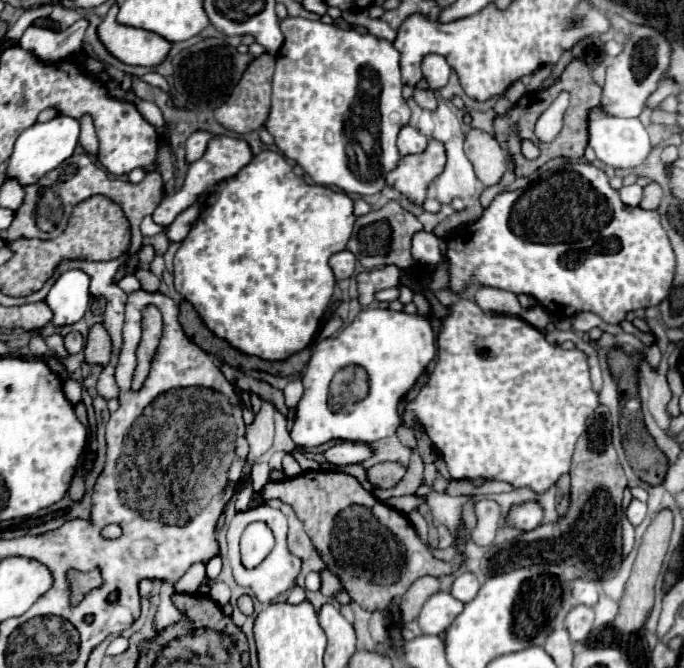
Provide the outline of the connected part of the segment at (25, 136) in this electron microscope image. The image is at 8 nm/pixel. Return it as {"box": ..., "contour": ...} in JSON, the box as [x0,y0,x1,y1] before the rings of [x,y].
{"box":[4,116,80,186],"contour":[[[56,116],[50,122],[44,124],[34,124],[28,130],[24,130],[16,144],[14,144],[14,152],[8,158],[8,168],[6,168],[6,176],[4,180],[16,178],[22,186],[30,186],[36,184],[44,174],[48,174],[50,170],[54,170],[56,166],[60,166],[66,158],[70,158],[78,146],[78,134],[80,134],[80,122],[68,116]]]}

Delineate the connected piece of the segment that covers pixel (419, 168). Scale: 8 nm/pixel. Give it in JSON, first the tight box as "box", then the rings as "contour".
{"box":[386,140,446,206],"contour":[[[430,140],[426,152],[404,156],[394,172],[386,178],[388,186],[402,192],[410,202],[422,206],[426,200],[428,184],[444,170],[446,150],[438,140]]]}

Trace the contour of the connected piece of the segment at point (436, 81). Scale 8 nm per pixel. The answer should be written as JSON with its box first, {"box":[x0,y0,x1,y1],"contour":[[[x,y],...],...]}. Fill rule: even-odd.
{"box":[422,54,450,90],"contour":[[[430,54],[422,62],[422,74],[424,74],[424,80],[428,82],[428,88],[430,90],[440,90],[448,82],[450,66],[446,64],[446,58]]]}

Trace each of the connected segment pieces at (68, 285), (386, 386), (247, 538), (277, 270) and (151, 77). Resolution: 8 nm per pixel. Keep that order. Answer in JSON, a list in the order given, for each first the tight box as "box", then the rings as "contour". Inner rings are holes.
[{"box":[46,270,90,326],"contour":[[[68,270],[52,284],[46,304],[54,312],[52,324],[70,326],[78,322],[90,306],[90,278],[82,270]]]},{"box":[290,294,436,448],"contour":[[[414,294],[414,304],[418,306],[416,316],[384,308],[364,308],[354,322],[340,330],[334,338],[316,342],[312,358],[302,376],[304,396],[298,402],[296,420],[290,430],[292,440],[300,448],[322,446],[330,440],[374,442],[396,434],[396,428],[400,426],[398,400],[414,386],[436,354],[434,332],[428,322],[430,306],[422,294]],[[348,364],[366,368],[372,384],[368,396],[356,406],[356,410],[354,402],[348,402],[342,408],[330,406],[332,376]]]},{"box":[240,522,274,570],"contour":[[[260,522],[250,524],[244,530],[242,540],[240,540],[240,554],[244,558],[242,564],[248,570],[256,568],[270,554],[272,548],[274,548],[274,542],[272,542],[272,536],[268,534],[268,530],[264,528],[264,524],[260,524]]]},{"box":[174,150,354,360],"contour":[[[262,150],[258,156],[252,158],[252,162],[242,168],[236,176],[226,178],[222,182],[218,182],[212,192],[206,196],[204,206],[198,214],[198,220],[192,224],[188,236],[184,238],[182,246],[178,248],[176,256],[174,256],[174,288],[188,300],[192,302],[192,306],[196,308],[196,312],[200,314],[200,318],[204,320],[204,324],[220,338],[228,340],[236,350],[244,352],[244,354],[252,354],[264,360],[286,360],[288,356],[292,356],[294,352],[300,352],[302,348],[306,348],[320,324],[320,318],[332,298],[334,292],[334,272],[328,266],[328,258],[340,250],[346,248],[346,242],[352,234],[352,226],[354,226],[354,208],[352,208],[352,200],[344,194],[344,192],[336,192],[330,190],[326,186],[314,186],[314,184],[306,184],[306,180],[302,176],[296,176],[292,166],[286,162],[286,158],[278,152],[272,150]]]},{"box":[142,72,170,94],"contour":[[[150,72],[145,74],[142,79],[152,85],[152,86],[156,86],[158,88],[160,88],[161,90],[164,90],[165,92],[168,92],[168,94],[170,94],[170,87],[168,85],[167,80],[161,76],[158,73],[155,72]]]}]

